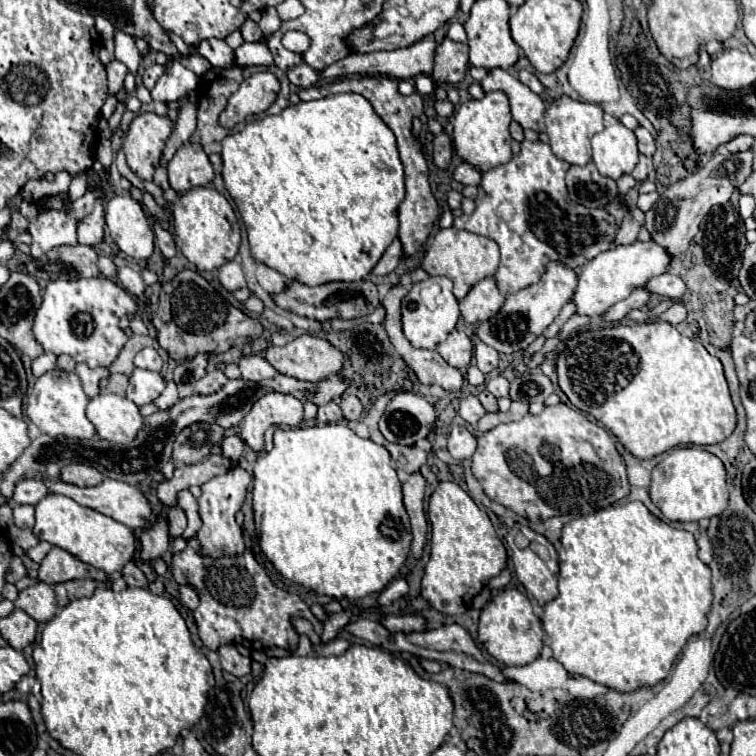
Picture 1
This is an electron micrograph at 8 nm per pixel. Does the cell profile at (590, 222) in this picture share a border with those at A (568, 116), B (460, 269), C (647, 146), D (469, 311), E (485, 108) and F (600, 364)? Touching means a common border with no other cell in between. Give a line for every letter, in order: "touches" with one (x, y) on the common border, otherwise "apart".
A: touches (557, 156)
B: touches (488, 238)
C: apart
D: touches (497, 287)
E: touches (498, 165)
F: apart

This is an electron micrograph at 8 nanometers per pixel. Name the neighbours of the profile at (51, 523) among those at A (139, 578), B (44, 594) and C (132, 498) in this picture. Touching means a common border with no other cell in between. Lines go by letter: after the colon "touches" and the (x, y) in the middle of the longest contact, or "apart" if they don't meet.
A: touches (125, 564)
B: apart
C: touches (95, 510)

